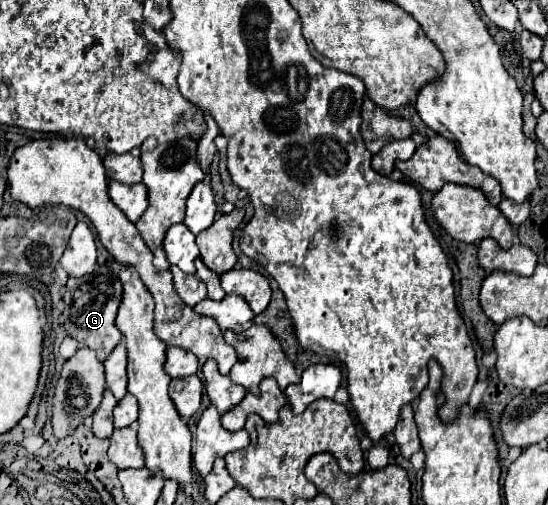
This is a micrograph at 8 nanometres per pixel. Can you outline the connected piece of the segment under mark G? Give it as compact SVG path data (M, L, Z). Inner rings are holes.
M99 266L95 272L87 274L87 276L69 278L67 292L71 294L69 318L63 324L67 336L75 338L81 346L95 350L97 358L101 362L105 362L107 356L113 352L113 348L121 340L121 332L115 328L115 316L117 316L121 292L123 292L121 280L107 266Z

